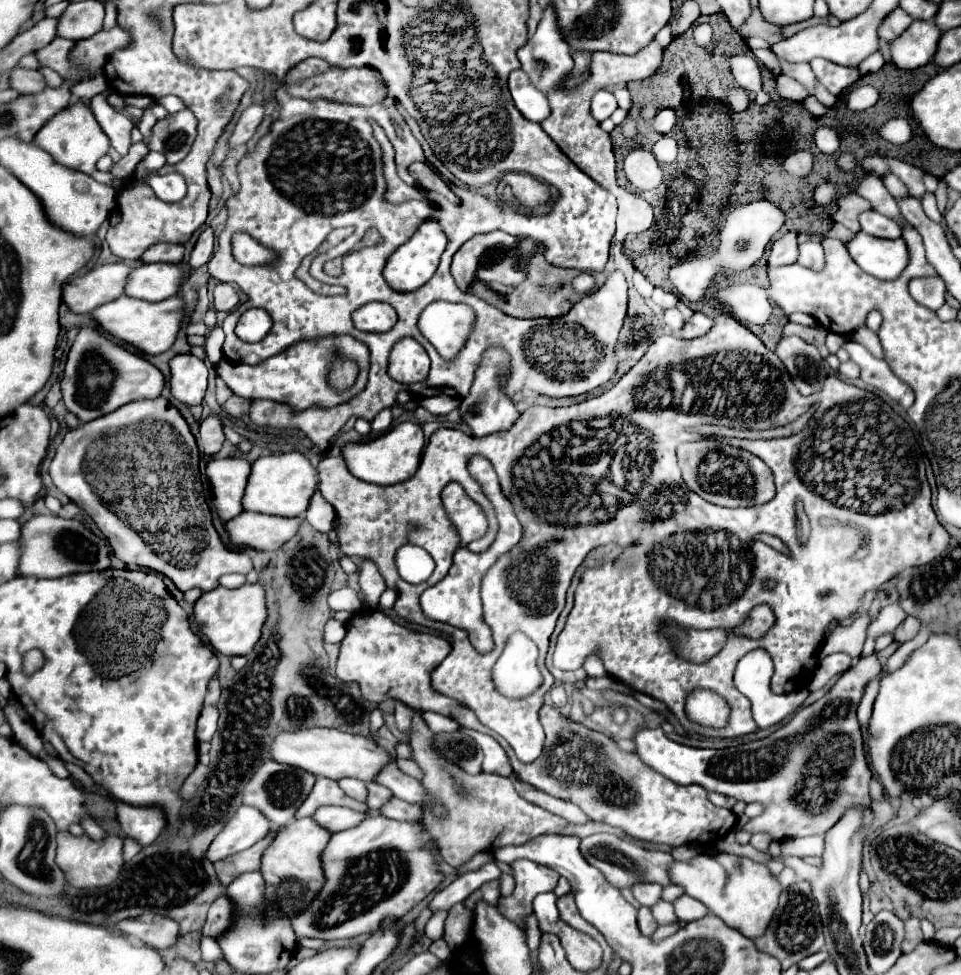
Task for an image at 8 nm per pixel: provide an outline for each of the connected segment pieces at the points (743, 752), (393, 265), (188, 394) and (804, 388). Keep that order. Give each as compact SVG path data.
M866 657L864 661L858 663L858 673L842 673L842 677L830 689L828 695L824 695L814 705L800 709L786 725L782 725L770 737L752 741L750 745L728 747L728 749L694 748L670 741L662 731L662 727L654 727L654 729L640 729L636 733L634 737L636 753L646 765L650 765L658 773L666 775L668 779L680 785L696 783L702 785L706 791L718 791L722 795L734 797L744 803L752 803L752 801L764 803L766 811L744 825L744 831L748 833L768 833L774 839L822 835L832 827L832 823L836 823L844 815L848 807L858 807L858 805L870 807L868 785L872 773L866 761L864 739L862 739L860 723L856 719L856 709L864 695L866 685L878 675L878 671L880 671L880 663L876 661L876 657Z
M424 221L418 231L412 235L410 241L406 241L404 245L400 245L388 259L384 265L384 279L389 286L396 291L414 291L418 287L422 287L424 283L428 283L428 279L436 273L436 267L440 263L440 255L446 249L446 235L440 229L440 225L436 221Z
M184 353L170 361L170 391L186 405L200 405L208 387L208 367L202 359Z
M782 337L774 353L786 365L794 385L802 395L812 395L822 389L828 371L814 345L804 343L798 337Z

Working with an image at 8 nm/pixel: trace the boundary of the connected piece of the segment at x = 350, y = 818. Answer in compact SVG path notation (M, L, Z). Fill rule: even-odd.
M320 807L314 815L314 819L322 827L326 827L330 833L352 829L352 827L360 825L366 817L368 817L368 813L360 813L360 811L346 809L346 807Z

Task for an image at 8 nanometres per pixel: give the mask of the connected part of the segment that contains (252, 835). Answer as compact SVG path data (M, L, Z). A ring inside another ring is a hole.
M242 805L234 817L226 823L226 827L218 833L218 837L212 841L210 849L206 851L206 857L216 863L228 855L234 855L238 851L244 851L264 839L272 829L272 823L256 809Z

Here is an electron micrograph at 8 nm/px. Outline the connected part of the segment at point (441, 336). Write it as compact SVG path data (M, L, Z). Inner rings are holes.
M439 301L423 310L418 328L444 359L454 359L468 341L474 321L468 305Z

